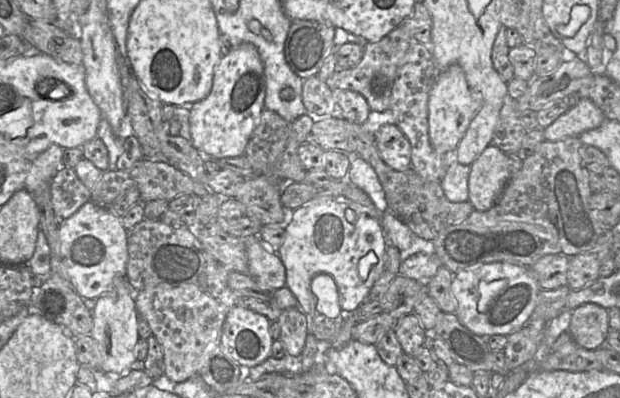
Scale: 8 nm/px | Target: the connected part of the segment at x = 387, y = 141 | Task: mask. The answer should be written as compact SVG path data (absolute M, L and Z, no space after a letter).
M382 125L375 131L374 138L374 144L385 164L397 171L411 168L411 145L396 125Z

